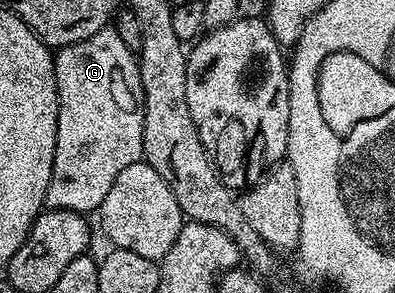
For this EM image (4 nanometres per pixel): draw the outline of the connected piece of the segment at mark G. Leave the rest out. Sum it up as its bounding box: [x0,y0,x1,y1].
[47,27,143,215]

